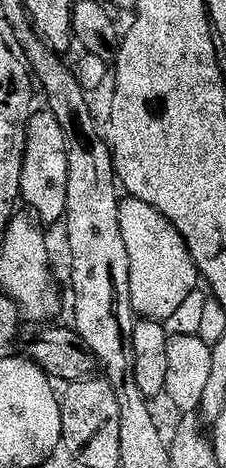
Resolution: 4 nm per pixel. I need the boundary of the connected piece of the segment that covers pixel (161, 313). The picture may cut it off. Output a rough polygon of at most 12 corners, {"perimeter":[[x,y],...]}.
{"perimeter":[[120,204],[130,296],[165,323],[202,275],[150,204]]}

